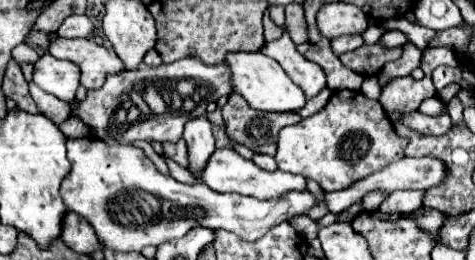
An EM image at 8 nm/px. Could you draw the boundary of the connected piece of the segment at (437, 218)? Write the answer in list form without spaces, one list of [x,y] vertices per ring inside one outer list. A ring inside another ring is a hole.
[[[421,208],[419,216],[417,216],[417,222],[419,222],[425,230],[431,230],[433,234],[437,234],[439,226],[443,224],[443,216],[441,216],[437,210],[433,210],[433,208]]]

